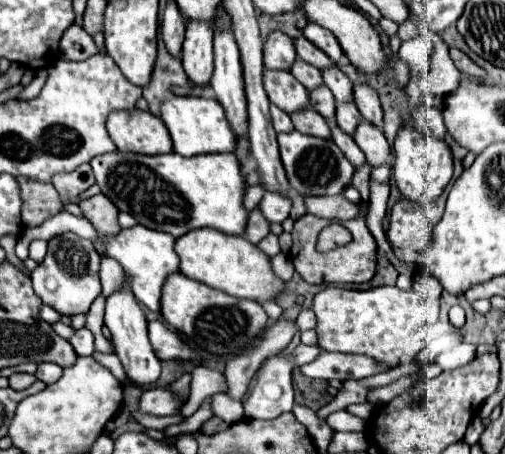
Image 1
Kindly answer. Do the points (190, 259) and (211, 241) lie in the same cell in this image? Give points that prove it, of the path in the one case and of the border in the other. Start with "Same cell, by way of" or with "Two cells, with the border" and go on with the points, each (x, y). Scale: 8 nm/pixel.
Same cell, by way of (199, 249)

